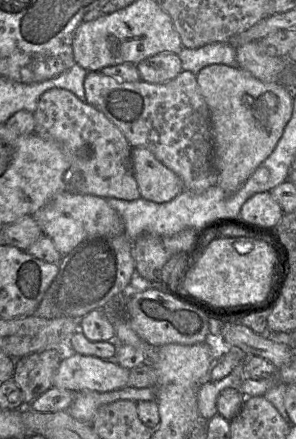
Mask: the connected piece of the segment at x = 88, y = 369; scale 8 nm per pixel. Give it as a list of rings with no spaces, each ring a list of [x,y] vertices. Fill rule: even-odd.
[[[73,353],[60,361],[53,386],[73,392],[109,392],[127,387],[129,373],[115,360]]]

